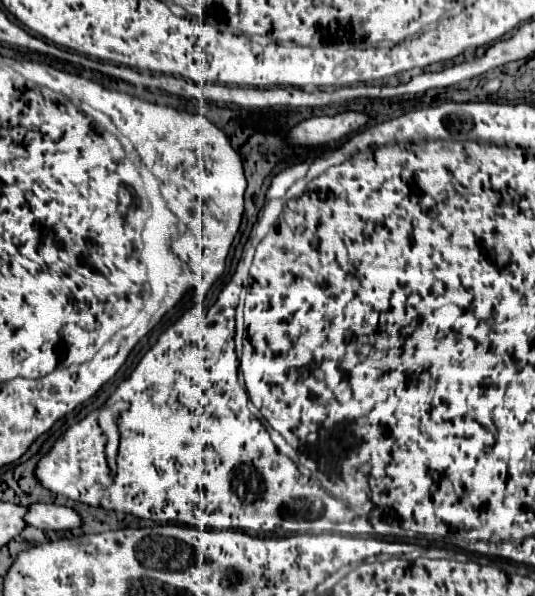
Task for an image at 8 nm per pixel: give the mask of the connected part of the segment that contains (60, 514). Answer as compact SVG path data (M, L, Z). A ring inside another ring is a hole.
M37 502L27 508L25 524L41 530L73 530L81 526L81 518L75 510L57 504Z

